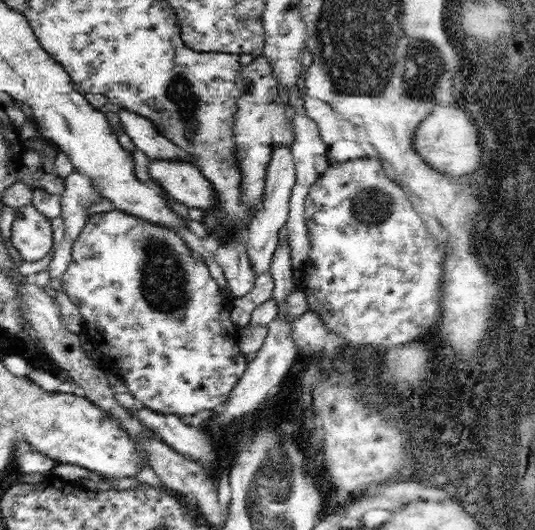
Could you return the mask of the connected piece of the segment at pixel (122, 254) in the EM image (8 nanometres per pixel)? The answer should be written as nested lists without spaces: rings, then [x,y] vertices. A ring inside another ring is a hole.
[[[120,210],[93,213],[92,217],[88,219],[86,229],[75,241],[70,265],[58,283],[78,307],[79,313],[85,319],[86,329],[93,333],[101,347],[113,355],[118,376],[128,387],[140,408],[148,408],[162,415],[174,414],[188,421],[198,415],[206,418],[215,414],[227,403],[231,393],[248,369],[249,361],[246,360],[246,355],[240,351],[238,346],[240,327],[231,320],[229,300],[223,296],[224,293],[221,291],[220,285],[216,283],[216,279],[210,274],[208,266],[200,260],[194,260],[191,249],[185,242],[182,242],[176,232],[172,232],[170,229],[164,229],[158,225],[141,224],[140,221],[125,216],[124,212]]]

